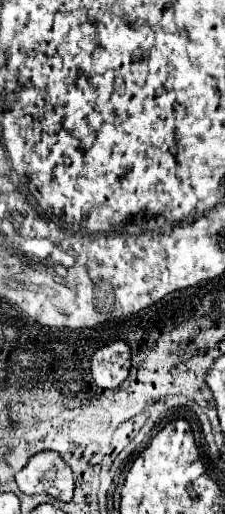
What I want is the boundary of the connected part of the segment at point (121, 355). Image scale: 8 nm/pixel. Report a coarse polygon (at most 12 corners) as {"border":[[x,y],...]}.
{"border":[[113,341],[91,357],[93,381],[115,389],[127,379],[131,351]]}

